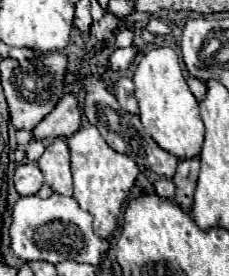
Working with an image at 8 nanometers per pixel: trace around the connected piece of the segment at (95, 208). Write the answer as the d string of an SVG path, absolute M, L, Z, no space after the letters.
M86 125L80 131L76 131L68 139L68 147L72 155L74 199L78 201L82 211L88 211L94 217L94 233L100 239L110 239L118 227L122 205L128 199L128 193L132 191L140 171L130 157L120 155L110 147L94 125Z

